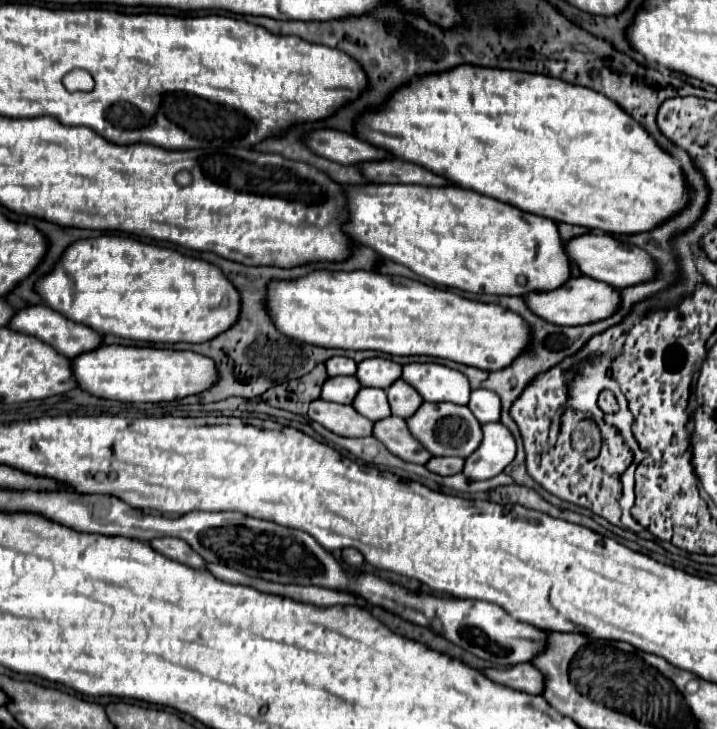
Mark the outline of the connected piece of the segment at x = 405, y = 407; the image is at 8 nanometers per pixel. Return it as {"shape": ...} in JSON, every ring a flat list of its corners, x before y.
{"shape":[[403,379,395,381,395,385,389,385,387,397,389,397,391,413,397,417,403,417,403,419,413,415,417,411,417,407,423,403,419,393,411,385,407,385]]}

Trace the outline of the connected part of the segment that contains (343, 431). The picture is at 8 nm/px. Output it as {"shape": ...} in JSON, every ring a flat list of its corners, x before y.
{"shape":[[315,399,309,405,307,417,343,437,367,437,373,429,373,423,359,415,351,405,339,405,323,399]]}

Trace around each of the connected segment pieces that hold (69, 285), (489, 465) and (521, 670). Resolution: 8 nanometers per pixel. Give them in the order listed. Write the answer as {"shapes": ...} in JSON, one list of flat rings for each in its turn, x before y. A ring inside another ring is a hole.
{"shapes":[[[103,235,103,237,97,237,97,239,79,239,75,243,71,243,61,259,55,263,55,267,37,279,35,283,35,293,51,307,55,309,57,313,61,313,63,317,75,321,75,323,81,323,81,325,87,325,91,327,93,331,101,333,101,335,117,335,117,337,123,337,123,339,131,339,131,341,147,341,147,343,179,343,179,341,185,341,185,343,203,343,203,341,209,341,211,337,227,331,239,317,239,293,237,289,227,281,227,277,211,263,207,261,201,261,201,259,193,259,193,257,187,257,175,249,169,249,169,247,159,247,159,245,151,245,151,243,141,243,137,239,131,239,131,237,113,237,113,235]],[[501,423,483,425,483,441,465,459,463,473,471,479,491,479,499,475,515,457,515,439]],[[519,663,511,669,481,669,481,673,499,685,531,695,539,695,543,691,543,677,531,663]]]}

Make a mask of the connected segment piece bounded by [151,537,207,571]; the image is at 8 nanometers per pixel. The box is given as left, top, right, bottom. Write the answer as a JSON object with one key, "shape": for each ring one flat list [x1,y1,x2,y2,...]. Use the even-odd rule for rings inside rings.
{"shape":[[163,537,163,539,153,539,151,541,151,547,155,551,159,551,161,555,173,559,173,561,179,561,187,567,193,567,193,569,207,569,207,563,203,561,203,557,199,557,199,553,195,553,185,541,177,539,177,537]]}

